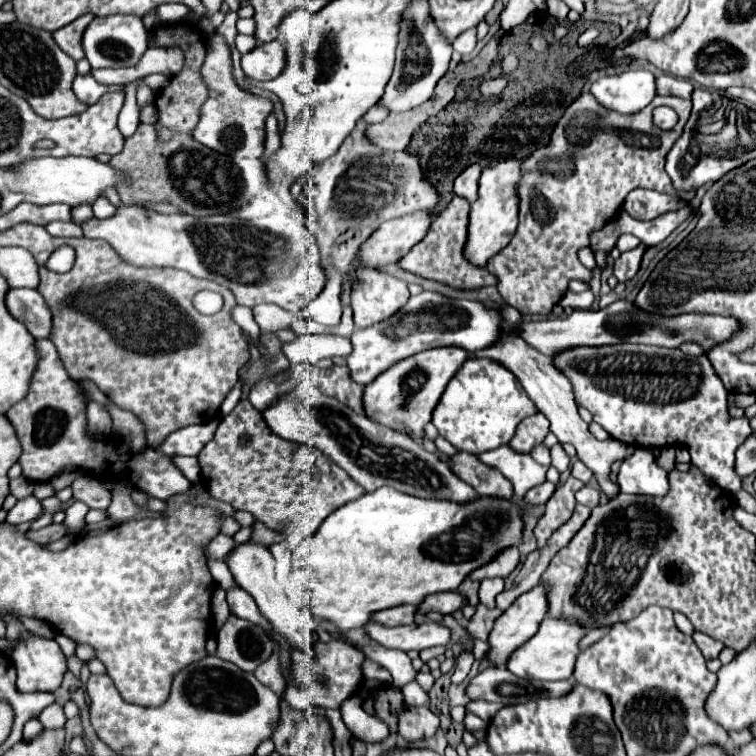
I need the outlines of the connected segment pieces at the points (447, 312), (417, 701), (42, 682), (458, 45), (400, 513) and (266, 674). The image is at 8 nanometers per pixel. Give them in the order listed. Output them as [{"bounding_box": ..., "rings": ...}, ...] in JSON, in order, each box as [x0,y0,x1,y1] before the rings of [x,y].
[{"bounding_box":[347,291,503,385],"rings":[[[423,291],[421,295],[409,297],[409,301],[385,321],[357,329],[351,335],[353,353],[347,357],[347,365],[351,369],[351,377],[359,385],[369,385],[379,373],[419,351],[457,345],[473,353],[491,345],[495,337],[503,337],[503,329],[499,329],[499,317],[495,317],[491,309],[483,309],[483,303],[451,299],[437,291]]]},{"bounding_box":[402,681,429,705],"rings":[[[412,681],[403,687],[402,693],[408,705],[429,705],[429,695],[420,687],[417,681]]]},{"bounding_box":[13,635,67,691],"rings":[[[25,635],[15,641],[13,665],[17,669],[17,687],[21,691],[55,691],[67,671],[67,657],[57,641]]]},{"bounding_box":[455,29,477,53],"rings":[[[469,29],[469,31],[463,31],[455,41],[455,51],[459,53],[471,53],[477,45],[477,29]]]},{"bounding_box":[285,487,521,631],"rings":[[[381,487],[331,513],[319,531],[295,549],[285,593],[299,607],[307,607],[315,617],[323,617],[339,625],[339,629],[349,631],[363,627],[375,611],[403,603],[421,603],[427,595],[439,591],[455,591],[473,569],[489,563],[495,553],[519,547],[521,539],[521,505],[513,499],[477,497],[459,505],[455,501],[421,499],[403,495],[391,487]]]},{"bounding_box":[255,653,287,695],"rings":[[[275,653],[269,657],[269,661],[265,661],[263,665],[259,665],[259,669],[255,669],[255,677],[263,685],[267,685],[269,689],[273,689],[277,695],[281,695],[283,687],[287,685],[285,677],[281,677],[281,675],[283,675],[281,673],[281,661],[279,661],[279,657]]]}]

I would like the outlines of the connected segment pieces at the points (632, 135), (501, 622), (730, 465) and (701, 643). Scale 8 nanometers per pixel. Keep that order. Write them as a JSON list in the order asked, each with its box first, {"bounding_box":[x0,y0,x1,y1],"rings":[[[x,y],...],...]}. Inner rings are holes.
[{"bounding_box":[487,91,695,317],"rings":[[[583,91],[579,95],[579,99],[567,107],[565,115],[553,129],[549,145],[539,147],[529,159],[525,159],[523,169],[527,169],[527,171],[525,171],[521,187],[519,187],[517,233],[511,239],[511,243],[507,247],[503,247],[501,253],[491,257],[487,263],[487,269],[499,277],[497,289],[507,305],[519,309],[523,315],[529,315],[529,313],[541,315],[541,317],[551,315],[553,307],[563,299],[571,279],[587,281],[589,277],[593,276],[592,270],[579,263],[577,251],[583,247],[589,247],[591,233],[597,231],[599,227],[605,227],[609,223],[607,219],[617,215],[617,211],[623,207],[625,197],[633,189],[645,187],[645,189],[655,189],[659,193],[677,195],[677,197],[685,199],[687,203],[693,201],[695,193],[673,189],[671,179],[665,173],[665,155],[671,151],[673,143],[681,137],[683,127],[689,119],[689,113],[691,113],[691,101],[681,99],[681,97],[671,97],[671,95],[667,95],[667,97],[657,95],[651,105],[647,105],[645,109],[641,109],[639,113],[633,113],[633,115],[623,115],[623,113],[605,109],[587,91]],[[661,105],[675,109],[679,115],[677,125],[669,131],[663,131],[653,123],[653,109],[661,107]],[[595,115],[599,119],[599,125],[607,125],[607,129],[595,131]]]},{"bounding_box":[489,583,547,667],"rings":[[[537,583],[531,591],[517,597],[517,601],[495,621],[489,635],[489,659],[503,667],[509,653],[527,641],[547,617],[547,585]]]},{"bounding_box":[553,345,751,493],"rings":[[[601,345],[601,347],[571,347],[555,353],[553,365],[571,381],[575,403],[591,411],[593,421],[599,423],[613,439],[623,441],[633,447],[687,447],[693,463],[711,481],[719,483],[723,489],[737,493],[741,489],[741,477],[735,473],[735,449],[739,441],[751,433],[747,419],[735,419],[729,415],[727,395],[729,391],[721,383],[707,355],[687,355],[681,349],[663,349],[651,345]]]},{"bounding_box":[693,631,723,659],"rings":[[[699,631],[693,633],[693,641],[701,649],[701,653],[703,653],[705,659],[717,659],[717,655],[723,649],[723,643],[721,641],[715,641],[713,637],[707,637],[707,635],[699,633]]]}]

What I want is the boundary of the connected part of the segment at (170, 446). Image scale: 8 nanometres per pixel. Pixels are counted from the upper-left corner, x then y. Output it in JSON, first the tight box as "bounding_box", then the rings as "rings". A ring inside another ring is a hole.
{"bounding_box":[155,421,219,455],"rings":[[[211,421],[207,425],[191,425],[191,427],[183,427],[179,431],[173,431],[171,435],[165,437],[165,441],[161,445],[157,445],[155,451],[163,453],[163,455],[197,455],[207,441],[211,441],[215,429],[217,429],[219,421]]]}

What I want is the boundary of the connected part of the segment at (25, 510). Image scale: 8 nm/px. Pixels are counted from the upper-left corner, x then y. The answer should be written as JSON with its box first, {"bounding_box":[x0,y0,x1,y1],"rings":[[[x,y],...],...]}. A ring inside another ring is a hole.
{"bounding_box":[7,497,41,523],"rings":[[[25,497],[7,513],[7,523],[13,521],[35,521],[41,517],[41,503],[35,497]]]}

